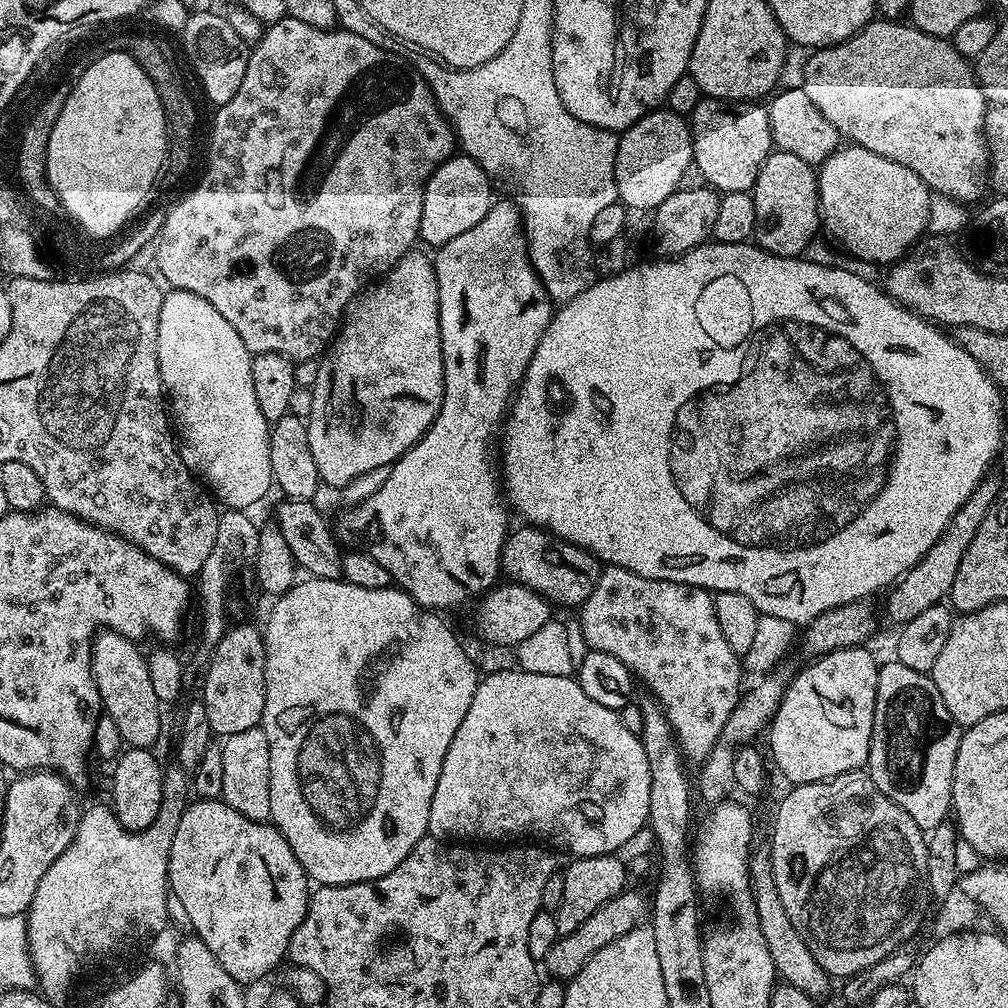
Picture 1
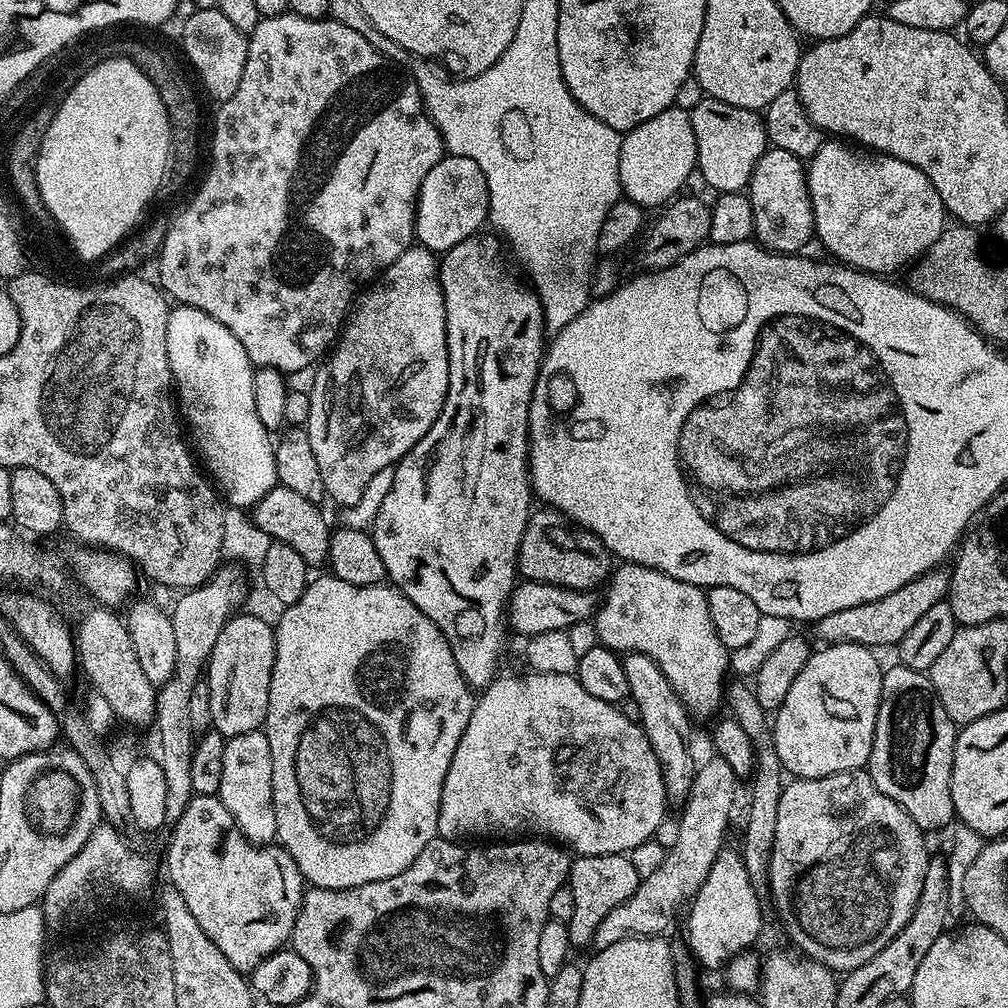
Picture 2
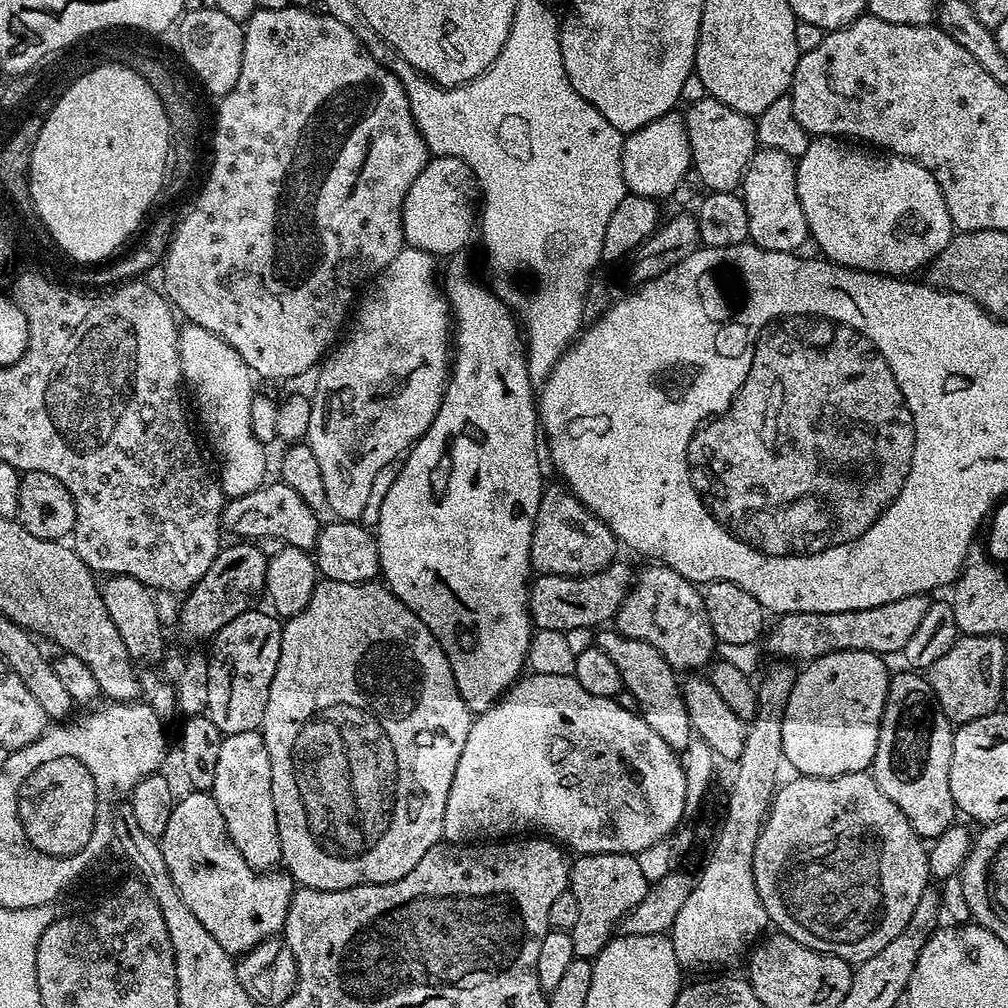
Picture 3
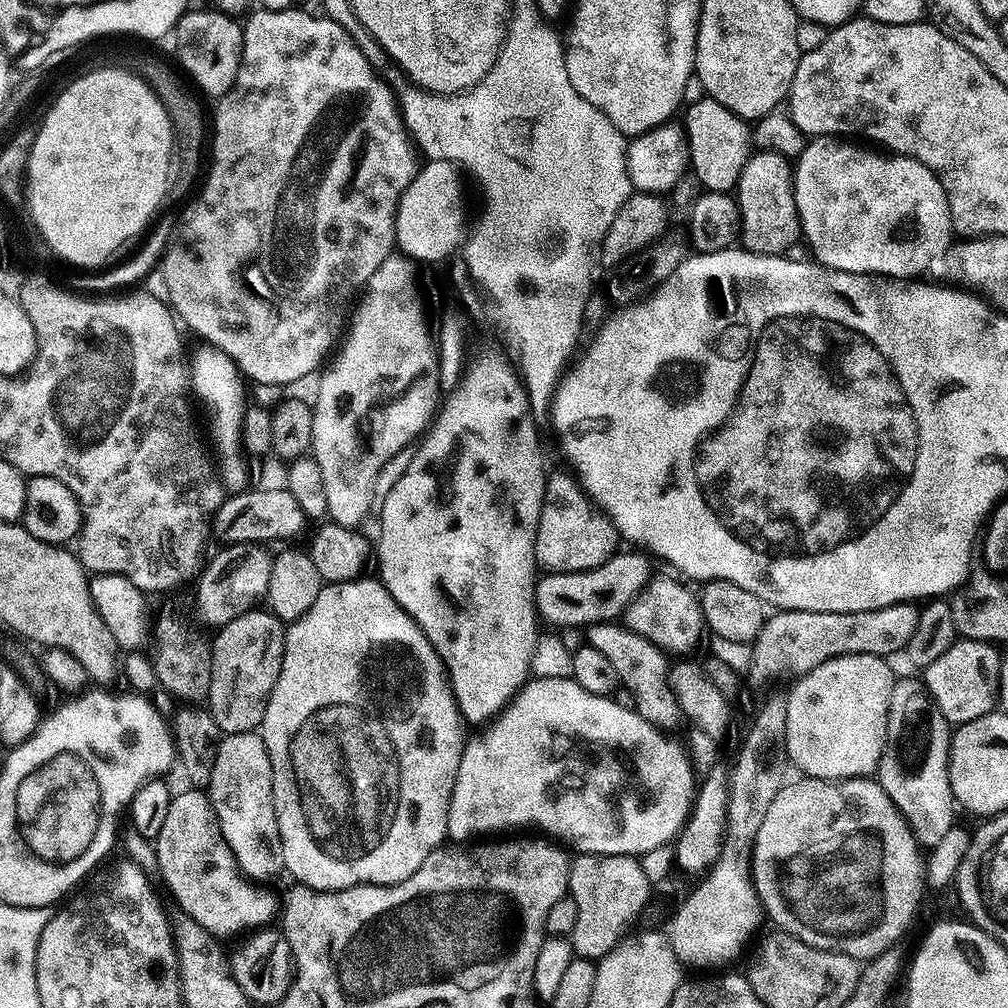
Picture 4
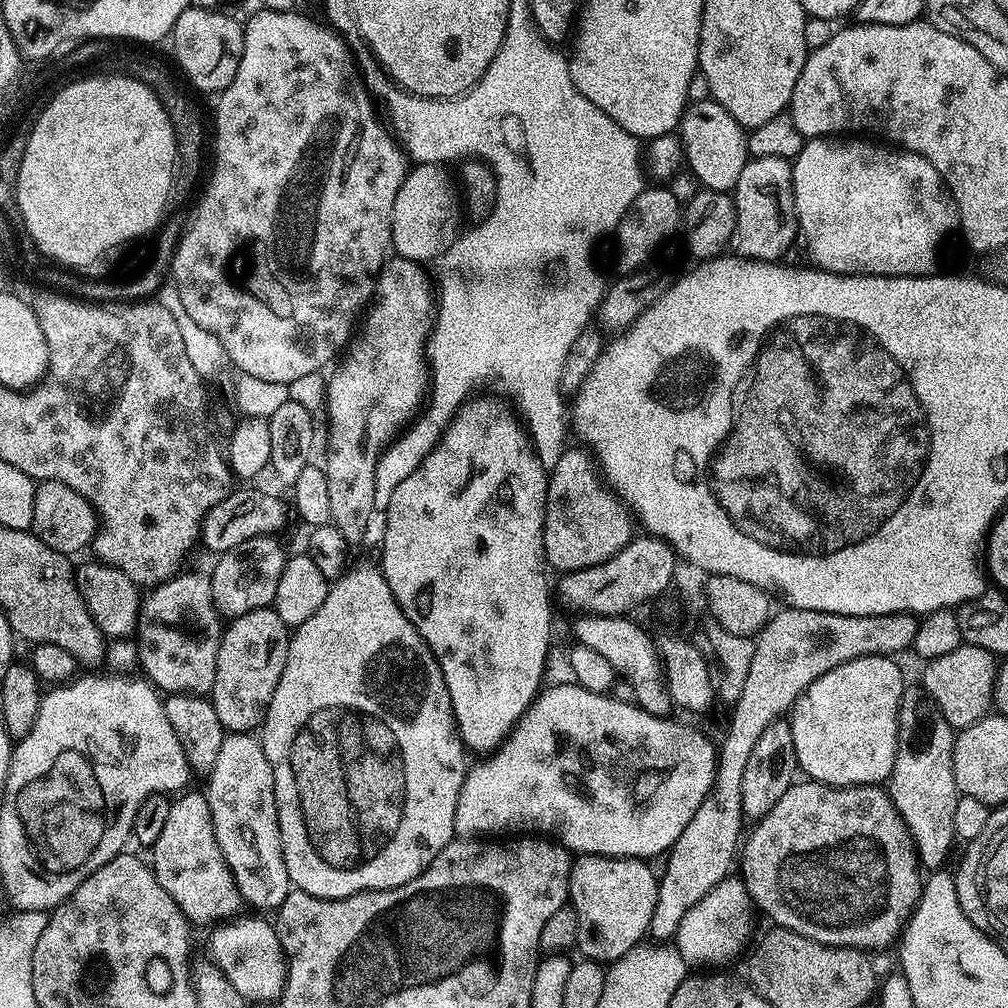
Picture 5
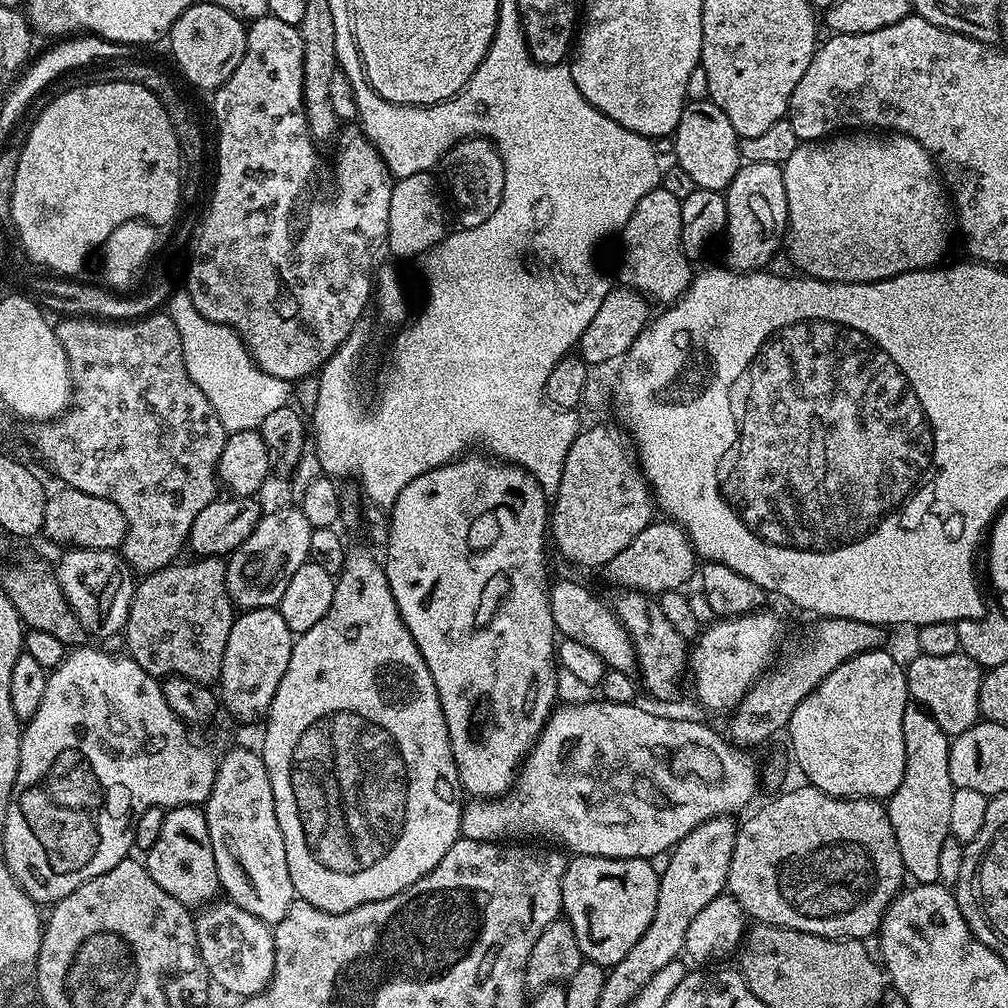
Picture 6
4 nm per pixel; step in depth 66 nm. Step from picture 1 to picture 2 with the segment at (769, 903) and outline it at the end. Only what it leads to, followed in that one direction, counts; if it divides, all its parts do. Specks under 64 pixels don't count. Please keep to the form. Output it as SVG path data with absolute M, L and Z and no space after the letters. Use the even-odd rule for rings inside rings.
M733 679L725 687L723 703L726 708L732 711L729 712L731 719L737 720L742 726L742 730L746 730L746 734L750 734L752 744L756 747L755 774L751 781L751 783L753 782L752 797L748 800L748 822L744 826L744 846L742 845L741 855L744 859L746 874L749 875L750 884L757 895L764 898L770 892L768 866L774 846L774 830L778 830L778 802L782 802L786 773L778 758L776 744L772 741L769 717L766 715L761 702L758 702L755 687L743 679Z

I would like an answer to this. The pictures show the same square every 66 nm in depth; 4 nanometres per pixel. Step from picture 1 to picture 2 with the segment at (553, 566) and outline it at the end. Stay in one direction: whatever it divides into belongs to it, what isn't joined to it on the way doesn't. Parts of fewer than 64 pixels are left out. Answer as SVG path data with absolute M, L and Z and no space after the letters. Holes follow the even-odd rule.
M555 510L533 511L526 526L526 534L522 534L522 542L518 550L516 567L524 580L537 580L543 584L562 586L579 592L592 592L599 589L614 571L614 557L608 547L593 534L578 524L573 524L568 517Z

